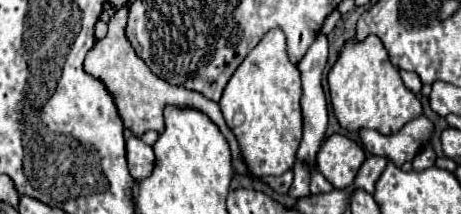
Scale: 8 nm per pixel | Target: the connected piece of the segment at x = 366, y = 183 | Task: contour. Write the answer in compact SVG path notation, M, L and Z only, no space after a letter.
M367 157L365 163L361 165L357 177L355 177L355 183L353 187L359 187L359 189L365 189L367 193L373 193L375 191L375 183L379 179L379 175L383 173L387 165L387 159L385 157Z

